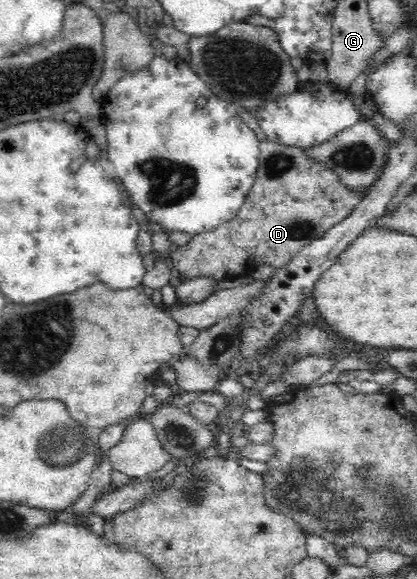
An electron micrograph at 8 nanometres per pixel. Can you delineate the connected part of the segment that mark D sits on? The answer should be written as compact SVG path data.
M268 140L259 143L259 167L256 181L250 189L246 202L238 209L238 217L230 223L218 225L214 231L204 231L192 236L187 245L178 247L168 256L171 267L177 269L182 280L186 278L210 276L222 281L245 277L260 265L268 264L280 269L292 261L294 255L302 251L302 247L320 239L336 224L344 221L362 199L362 191L348 188L336 172L324 163L310 158L304 148L285 146Z

